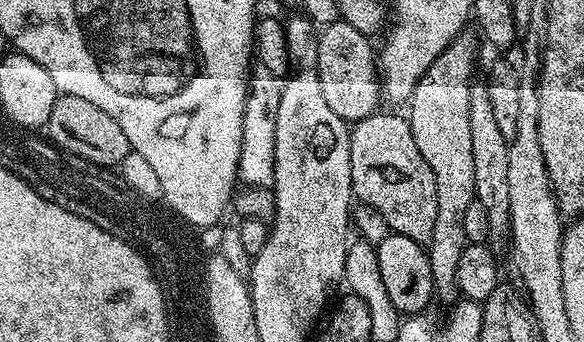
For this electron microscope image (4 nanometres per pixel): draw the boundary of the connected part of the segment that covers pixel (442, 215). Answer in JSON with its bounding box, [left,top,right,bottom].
[407,33,478,305]

